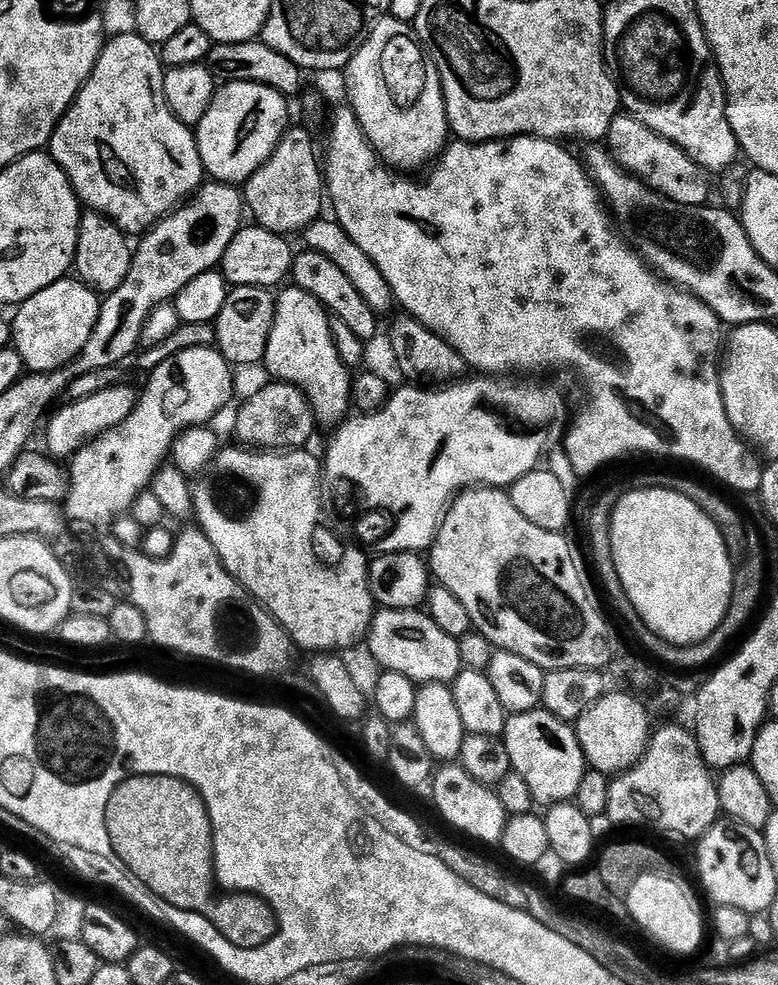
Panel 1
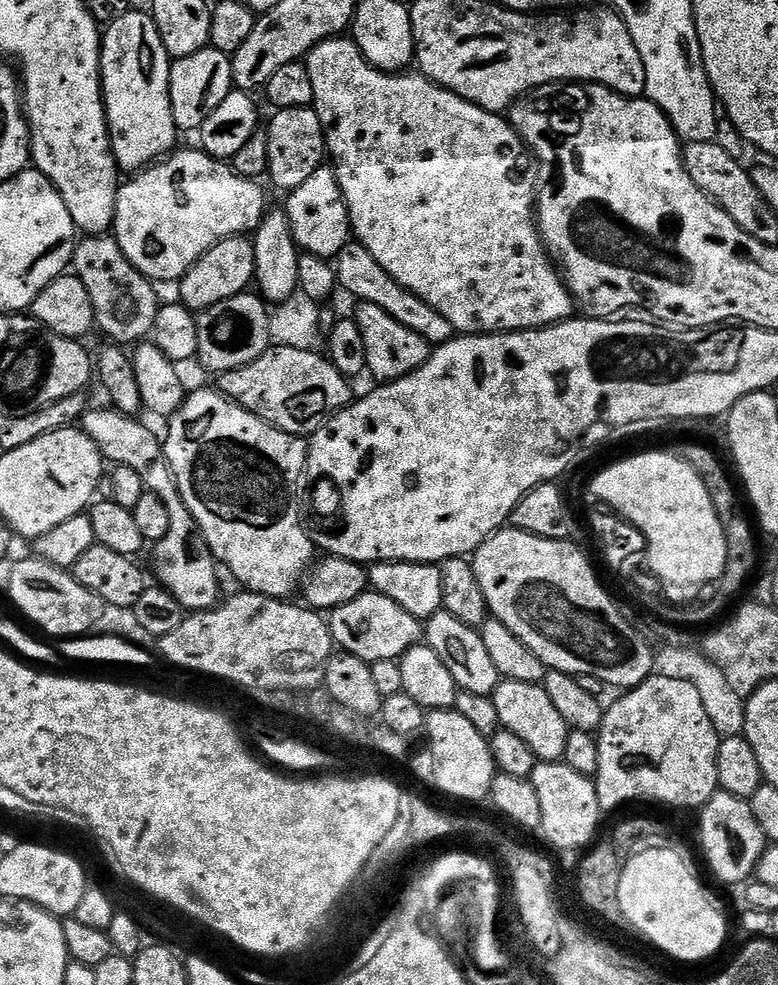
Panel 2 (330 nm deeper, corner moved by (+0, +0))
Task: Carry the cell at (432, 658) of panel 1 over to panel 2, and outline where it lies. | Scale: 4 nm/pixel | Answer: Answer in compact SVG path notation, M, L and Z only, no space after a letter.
M375 590L363 592L358 598L331 609L327 621L335 647L356 655L370 665L379 660L399 660L406 650L422 640L421 621L414 614L402 610L398 602Z

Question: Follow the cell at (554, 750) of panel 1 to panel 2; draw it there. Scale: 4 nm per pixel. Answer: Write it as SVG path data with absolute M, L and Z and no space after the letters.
M501 679L500 685L491 695L494 706L498 710L498 718L503 727L510 729L530 750L540 762L560 762L564 759L566 738L569 734L568 723L558 714L554 702L550 702L550 694L543 683L531 684L517 680Z

